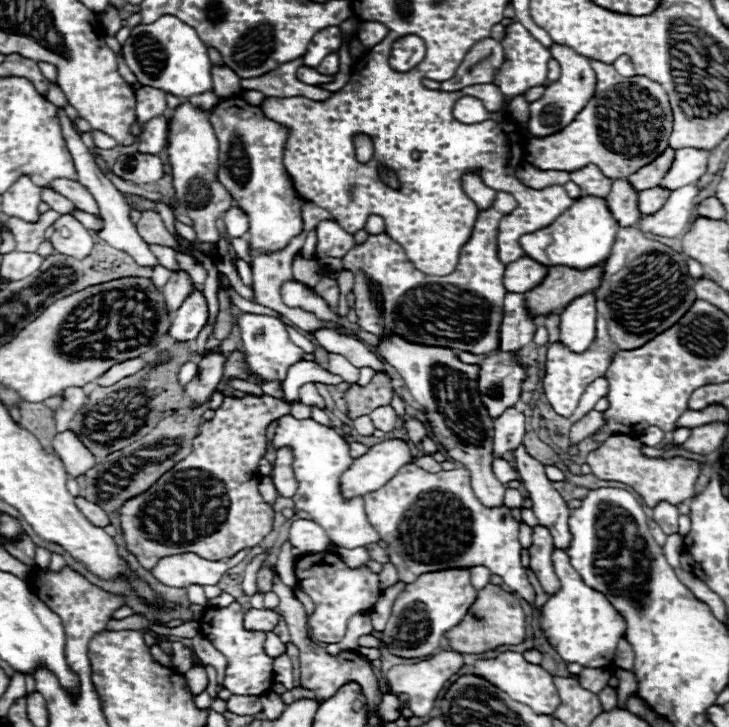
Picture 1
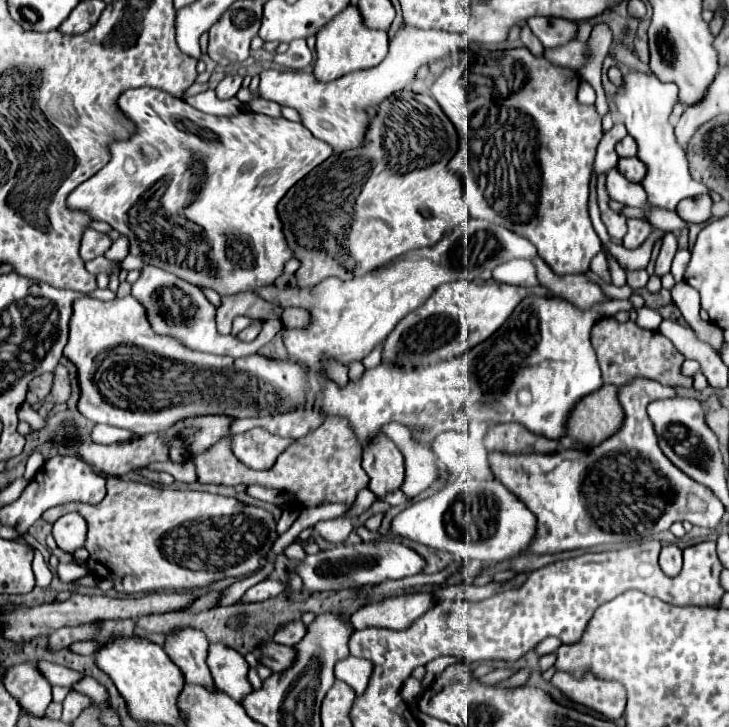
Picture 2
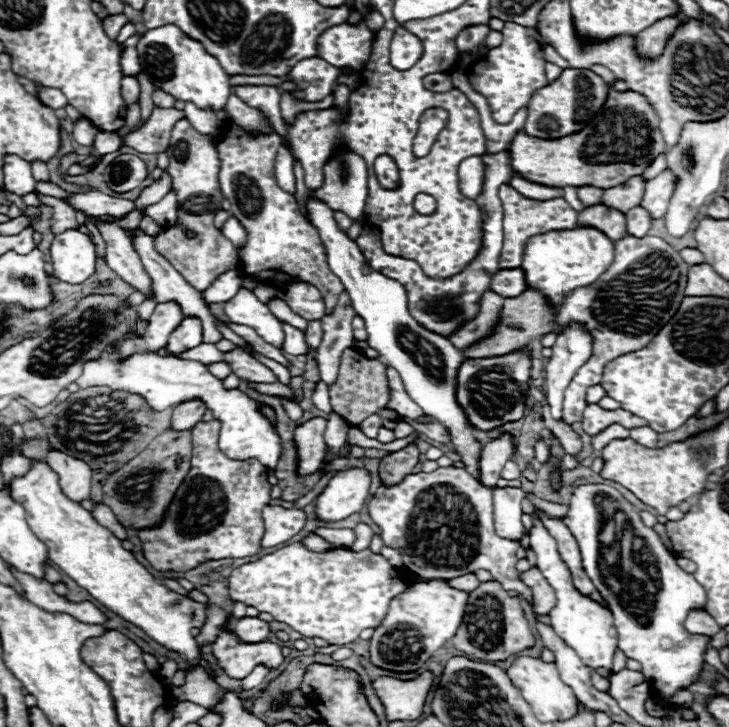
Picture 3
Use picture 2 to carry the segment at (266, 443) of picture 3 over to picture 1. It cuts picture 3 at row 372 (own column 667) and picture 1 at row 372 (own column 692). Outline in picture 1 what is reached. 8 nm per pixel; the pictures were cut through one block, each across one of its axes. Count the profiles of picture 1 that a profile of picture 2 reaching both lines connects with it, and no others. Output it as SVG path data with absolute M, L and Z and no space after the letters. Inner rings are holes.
M186 362L186 364L180 368L180 384L186 386L186 384L192 380L192 376L194 376L196 372L198 372L196 362Z

